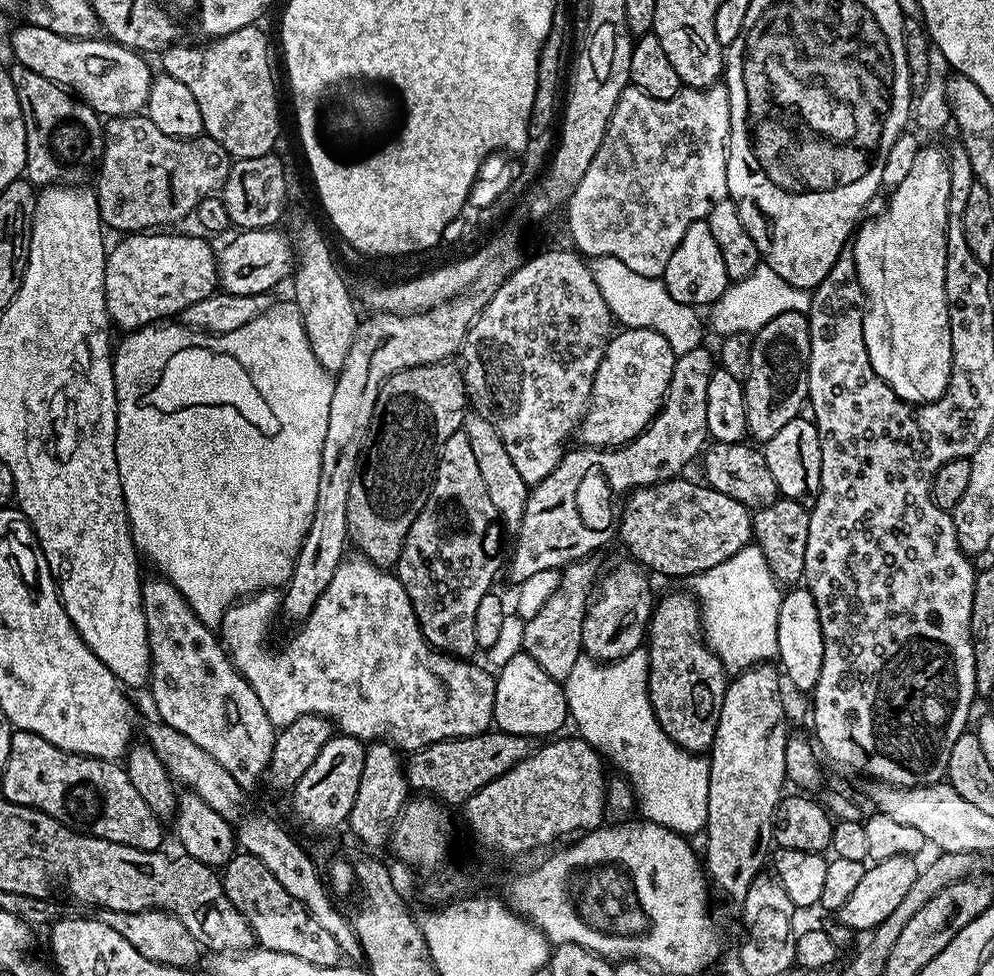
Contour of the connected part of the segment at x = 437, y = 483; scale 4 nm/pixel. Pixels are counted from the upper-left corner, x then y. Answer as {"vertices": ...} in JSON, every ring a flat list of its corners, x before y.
{"vertices":[[462,430,450,434,450,438,446,438,446,442,442,446,440,460,436,464,436,477,432,480,432,493,428,496,428,501,425,502,418,518,414,518,414,526,410,526,410,534,406,534,400,561,394,566,394,572,395,575,400,577,402,586,414,606,416,621,420,623,420,629,428,643,433,648,457,658,471,657,473,655,471,652,475,653,477,651,476,639,474,638,474,614,478,611,478,602,482,602,482,598,493,591,492,583,496,580,496,560,494,557,488,556,487,550,484,549,484,535,487,534,492,520,494,524,495,516,496,511,490,502,490,494,486,494,486,482,482,482,482,473,478,471,478,462,474,459,474,450,470,446,470,438,466,438,466,434]]}

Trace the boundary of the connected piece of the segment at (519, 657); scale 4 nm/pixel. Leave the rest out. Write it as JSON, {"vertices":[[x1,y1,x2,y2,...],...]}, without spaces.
{"vertices":[[517,650,501,666,500,672,495,673,495,677,496,693,492,718,499,731,529,738,552,738,559,733,556,731,564,723,569,723,568,699,564,693,563,683,550,678,550,674,546,674,546,670,542,670,542,666,538,666,538,662,534,662,534,658,530,658,528,652]]}

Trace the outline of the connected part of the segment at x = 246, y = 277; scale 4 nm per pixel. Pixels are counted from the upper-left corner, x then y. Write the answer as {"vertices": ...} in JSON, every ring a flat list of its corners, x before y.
{"vertices":[[250,228,237,231,236,237,218,252,220,266,219,287,230,294,271,293,294,272,294,244,284,232,276,228]]}

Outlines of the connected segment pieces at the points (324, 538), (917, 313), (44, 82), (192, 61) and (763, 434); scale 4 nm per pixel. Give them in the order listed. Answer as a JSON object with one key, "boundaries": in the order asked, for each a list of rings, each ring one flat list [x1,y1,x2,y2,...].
{"boundaries":[[[464,294,448,303,433,308,430,312,419,312,413,316,390,316,387,314,369,315,369,320,361,319,356,329,356,337,350,346,350,354,346,354,346,362,342,370,334,376,334,394,330,394,330,419,326,421,326,439,322,442,322,466,318,470,318,499,314,501,314,518,310,522,310,530,302,542,300,552,296,556,296,565,292,577,288,579,282,592,282,612,295,622,303,622,314,610,318,598,330,586,340,561,345,559,344,547,349,547,348,519,346,506,350,506,350,485,354,483,354,470,358,466,358,458,364,449,368,437,368,427,378,402,380,387,391,376,407,368,417,368,427,364,445,363,452,355,461,351,464,340,472,323,480,315,481,301,471,300,471,295]],[[921,147,910,174,902,178,898,187,891,189,883,212,872,225,859,225,851,245,856,259,860,285,866,293,864,341,870,366,908,404,932,404,946,390,952,377,952,339,948,325,946,298,946,262,948,261,948,203,950,178,943,151]],[[13,63,8,73,14,82,18,106,26,126,24,167,27,179,36,186,83,185,87,181,84,179,93,175,104,152,104,124,101,117,89,104,79,98,74,99,69,89,50,82,50,78,42,78,42,74,34,74,34,70,26,70,26,66]],[[251,24,242,30,234,30,217,40,204,43,181,42,163,49,163,75,178,78,194,94,198,110,202,110,203,135,214,138,236,160,262,158,273,151,280,136,280,100,276,97,276,76,272,73,272,56,268,53,268,36,260,26]],[[805,313,778,314,778,318,770,318,770,322,752,336,748,375,742,383,746,426,753,441,766,442,774,438,786,422,797,419,802,402,808,400,809,358,810,326]]]}

